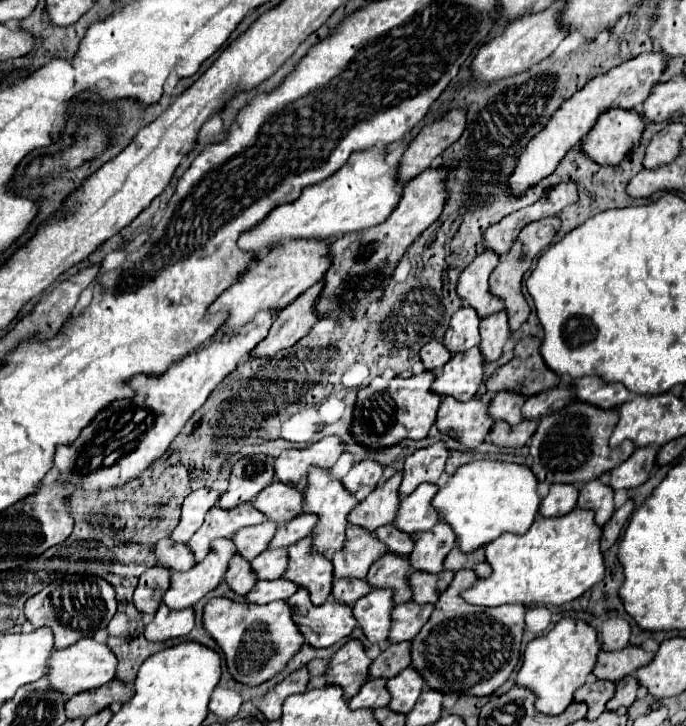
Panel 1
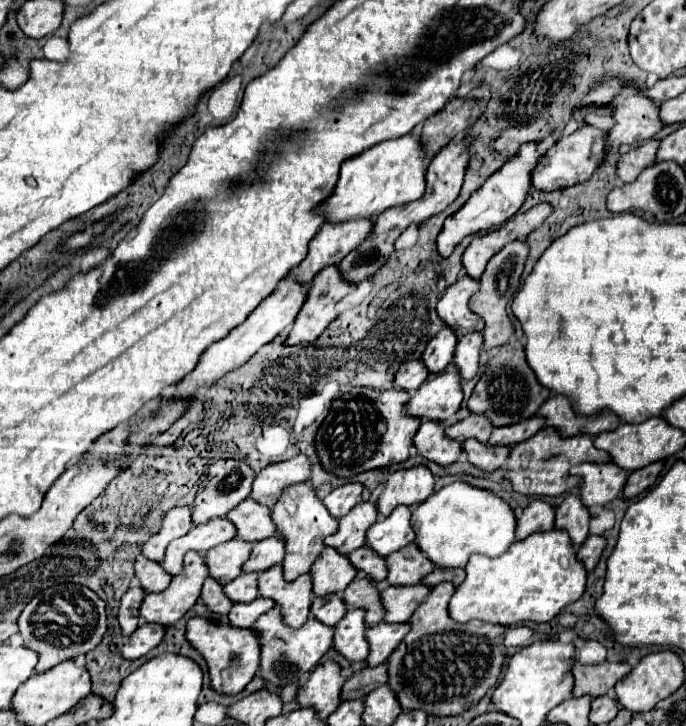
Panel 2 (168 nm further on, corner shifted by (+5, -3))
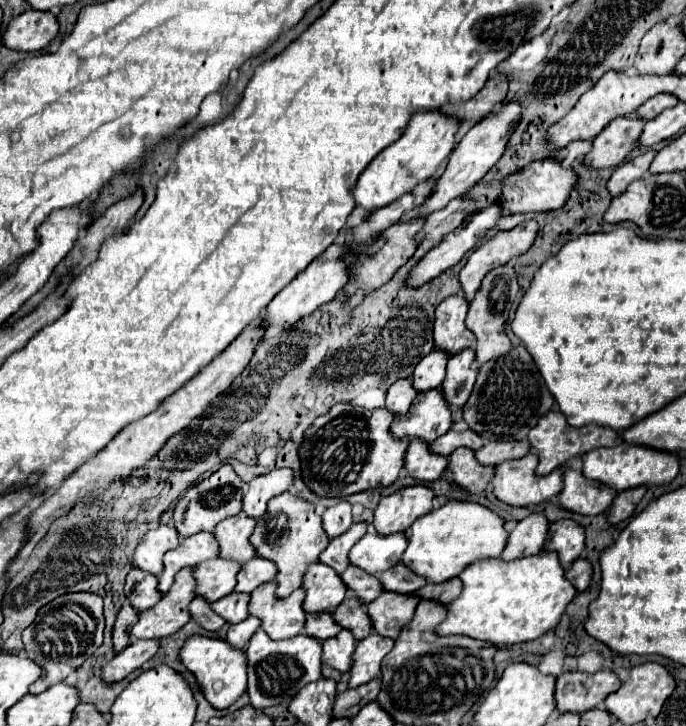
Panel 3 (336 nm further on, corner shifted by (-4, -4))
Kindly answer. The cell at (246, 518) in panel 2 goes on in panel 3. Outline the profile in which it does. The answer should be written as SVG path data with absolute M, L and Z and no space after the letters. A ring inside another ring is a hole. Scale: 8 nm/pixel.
M244 511L220 521L218 527L214 529L214 535L220 543L220 557L236 559L240 563L252 559L256 555L256 549L250 543L250 535L254 527L256 527L256 519L248 519Z

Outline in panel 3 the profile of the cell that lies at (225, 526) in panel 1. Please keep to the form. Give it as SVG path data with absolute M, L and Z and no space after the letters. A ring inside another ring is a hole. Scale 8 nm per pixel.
M208 531L182 539L176 549L172 549L164 555L164 571L158 577L158 581L160 581L158 589L162 593L166 593L174 583L174 575L182 567L196 567L196 563L214 559L218 555L220 555L220 545L216 543L216 535L212 535Z

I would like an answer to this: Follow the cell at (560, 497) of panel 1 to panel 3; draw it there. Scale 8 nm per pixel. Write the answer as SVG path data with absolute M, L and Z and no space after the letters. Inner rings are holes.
M532 513L526 519L518 521L514 531L510 533L502 559L512 561L518 557L536 555L544 549L546 539L548 539L548 519L542 513Z

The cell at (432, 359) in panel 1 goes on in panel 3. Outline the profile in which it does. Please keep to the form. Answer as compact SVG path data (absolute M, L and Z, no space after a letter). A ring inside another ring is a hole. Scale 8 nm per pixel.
M398 379L392 383L386 395L386 409L394 411L396 415L404 415L412 401L416 399L416 391L412 391L412 379Z

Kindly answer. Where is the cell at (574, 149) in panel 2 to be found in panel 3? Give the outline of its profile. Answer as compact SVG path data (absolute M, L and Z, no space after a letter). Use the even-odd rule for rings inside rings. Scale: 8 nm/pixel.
M546 157L542 161L534 161L528 167L512 173L502 187L500 203L504 209L504 215L510 213L530 213L530 211L550 211L560 209L574 187L578 185L578 175L572 167L562 167L562 163L554 157Z

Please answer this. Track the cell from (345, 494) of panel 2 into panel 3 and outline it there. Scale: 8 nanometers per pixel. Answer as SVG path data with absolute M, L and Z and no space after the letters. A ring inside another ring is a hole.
M340 499L336 505L332 505L324 511L322 521L324 521L324 531L330 537L342 535L352 525L352 505L346 499Z

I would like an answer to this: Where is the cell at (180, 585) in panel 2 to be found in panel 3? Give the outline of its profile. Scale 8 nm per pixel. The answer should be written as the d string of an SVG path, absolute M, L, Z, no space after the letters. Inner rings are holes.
M180 569L170 591L154 607L140 613L140 619L132 627L130 635L134 639L162 639L182 629L190 621L188 603L194 599L192 587L196 587L192 569Z

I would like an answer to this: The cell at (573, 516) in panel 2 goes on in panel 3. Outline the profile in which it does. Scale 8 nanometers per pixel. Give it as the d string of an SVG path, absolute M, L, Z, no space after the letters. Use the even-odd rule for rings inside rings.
M560 519L550 525L550 535L546 543L546 551L556 551L560 563L568 569L574 559L580 557L586 545L584 527L572 519Z

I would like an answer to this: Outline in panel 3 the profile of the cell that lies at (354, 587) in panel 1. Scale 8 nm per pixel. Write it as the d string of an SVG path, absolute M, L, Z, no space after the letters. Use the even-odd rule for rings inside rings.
M320 611L320 615L306 615L304 633L310 637L326 641L340 631L342 631L342 627L336 627L336 623L332 623L332 613L328 613L328 611Z

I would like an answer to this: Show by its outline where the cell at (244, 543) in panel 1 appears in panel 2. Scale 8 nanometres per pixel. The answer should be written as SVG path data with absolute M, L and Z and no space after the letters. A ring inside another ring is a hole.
M229 540L221 546L215 546L215 550L209 550L205 554L209 576L215 578L221 586L225 586L227 582L239 576L239 570L247 560L247 554L251 554L251 546L247 546L247 542Z

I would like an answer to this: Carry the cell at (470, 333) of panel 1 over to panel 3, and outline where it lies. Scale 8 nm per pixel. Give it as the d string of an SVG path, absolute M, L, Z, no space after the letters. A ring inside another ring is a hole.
M434 347L430 351L430 355L426 355L414 369L412 373L412 383L414 389L420 391L428 391L428 389L436 389L440 387L440 383L444 381L444 371L446 371L446 363L448 363L448 353L440 351L438 347Z

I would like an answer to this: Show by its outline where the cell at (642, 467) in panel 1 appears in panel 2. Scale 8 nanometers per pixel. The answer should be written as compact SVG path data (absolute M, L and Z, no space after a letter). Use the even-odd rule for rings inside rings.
M611 462L607 464L579 464L573 466L569 470L569 474L579 476L581 484L579 484L579 496L583 506L591 508L593 504L609 504L611 500L615 500L627 480L627 472L619 470L619 466L611 466Z

